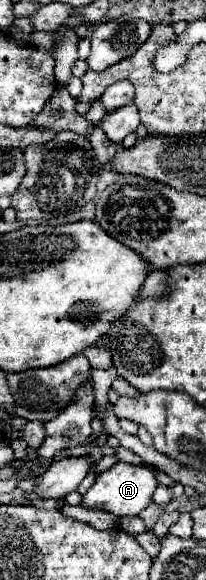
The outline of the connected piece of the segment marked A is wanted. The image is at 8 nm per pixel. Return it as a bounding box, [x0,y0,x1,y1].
[83,462,159,516]

